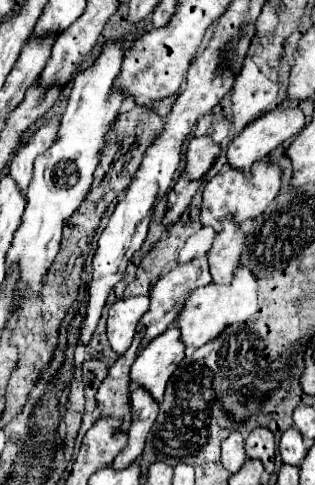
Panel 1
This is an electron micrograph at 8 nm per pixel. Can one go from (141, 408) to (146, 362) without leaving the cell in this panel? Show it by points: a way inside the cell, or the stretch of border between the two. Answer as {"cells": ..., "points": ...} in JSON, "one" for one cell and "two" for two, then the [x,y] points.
{"cells":"two","points":[[134,386],[143,386],[152,394],[152,398],[160,403]]}

